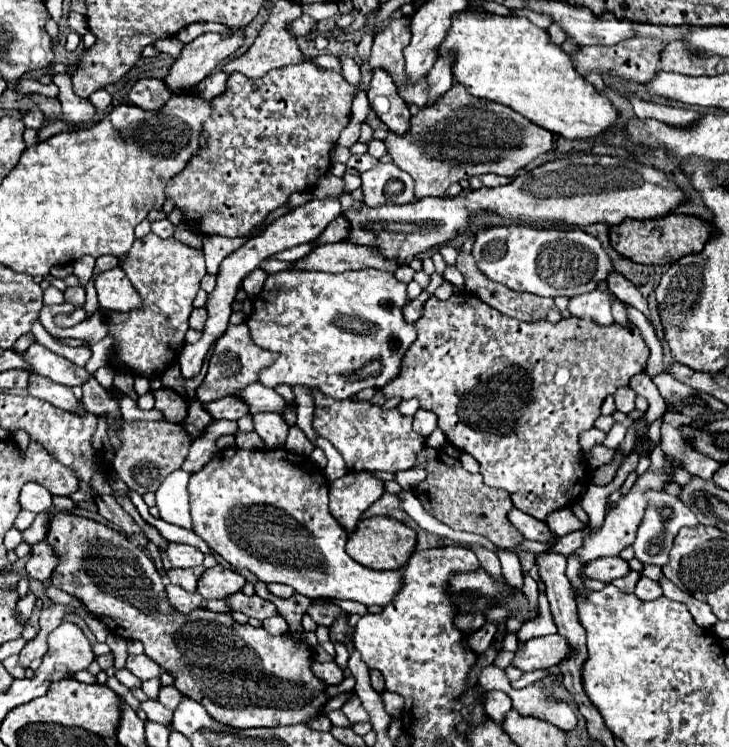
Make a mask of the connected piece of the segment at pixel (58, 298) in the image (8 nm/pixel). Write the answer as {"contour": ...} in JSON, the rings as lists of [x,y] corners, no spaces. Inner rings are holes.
{"contour":[[[49,286],[43,292],[44,305],[55,305],[65,302],[64,294],[54,286]]]}

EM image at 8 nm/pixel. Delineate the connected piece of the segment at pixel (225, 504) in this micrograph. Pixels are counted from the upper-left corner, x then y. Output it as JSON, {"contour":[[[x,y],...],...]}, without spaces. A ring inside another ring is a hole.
{"contour":[[[229,447],[229,449],[221,449],[201,471],[193,473],[189,479],[189,505],[191,505],[191,517],[193,517],[193,531],[211,547],[215,549],[229,565],[237,567],[237,569],[247,569],[251,571],[259,581],[263,583],[283,583],[295,589],[295,593],[311,597],[311,599],[319,599],[319,597],[331,597],[331,599],[351,599],[351,601],[359,601],[363,605],[387,605],[393,595],[397,593],[397,589],[401,587],[401,571],[373,571],[367,569],[363,565],[359,565],[357,561],[353,561],[347,551],[345,551],[345,543],[349,533],[337,523],[337,519],[331,515],[329,511],[329,497],[327,497],[327,479],[321,473],[319,467],[315,467],[311,463],[309,457],[303,455],[295,455],[289,453],[285,449],[239,449],[239,447]]]}

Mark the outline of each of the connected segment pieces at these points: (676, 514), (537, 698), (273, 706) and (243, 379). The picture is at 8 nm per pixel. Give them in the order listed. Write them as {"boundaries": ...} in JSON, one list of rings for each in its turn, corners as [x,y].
{"boundaries":[[[[649,493],[649,509],[645,511],[645,517],[643,517],[643,521],[639,525],[639,531],[637,531],[637,539],[633,543],[635,557],[645,565],[663,567],[667,563],[669,549],[673,545],[675,533],[679,533],[681,527],[693,527],[697,523],[699,521],[691,513],[691,509],[683,501],[679,501],[677,497],[667,495],[667,493]]],[[[531,683],[519,691],[511,687],[511,693],[507,695],[513,701],[513,711],[523,717],[537,717],[561,731],[571,731],[577,727],[577,715],[571,711],[571,705],[547,693],[539,683]]],[[[55,513],[49,521],[47,541],[59,555],[59,565],[51,575],[53,585],[79,599],[87,611],[107,623],[113,635],[141,641],[145,645],[145,655],[171,673],[175,677],[173,685],[185,697],[201,703],[213,719],[235,729],[297,725],[319,717],[319,711],[329,701],[327,683],[311,671],[313,651],[303,641],[297,643],[291,635],[275,637],[263,627],[255,629],[251,625],[241,625],[227,613],[211,613],[201,607],[187,615],[179,613],[169,605],[163,579],[147,553],[109,525],[73,513]]],[[[245,323],[229,325],[225,335],[215,343],[215,353],[209,359],[209,369],[207,369],[203,385],[199,385],[199,389],[197,389],[197,397],[205,405],[205,403],[221,399],[225,395],[233,395],[235,389],[255,383],[257,373],[271,363],[273,363],[273,353],[269,353],[253,343],[253,339],[249,337],[249,327]]]]}

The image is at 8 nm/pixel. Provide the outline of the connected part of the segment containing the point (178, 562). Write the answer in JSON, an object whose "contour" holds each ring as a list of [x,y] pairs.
{"contour":[[[169,543],[167,555],[173,567],[197,567],[197,565],[203,565],[203,559],[205,559],[205,555],[197,547],[179,545],[179,543]]]}

